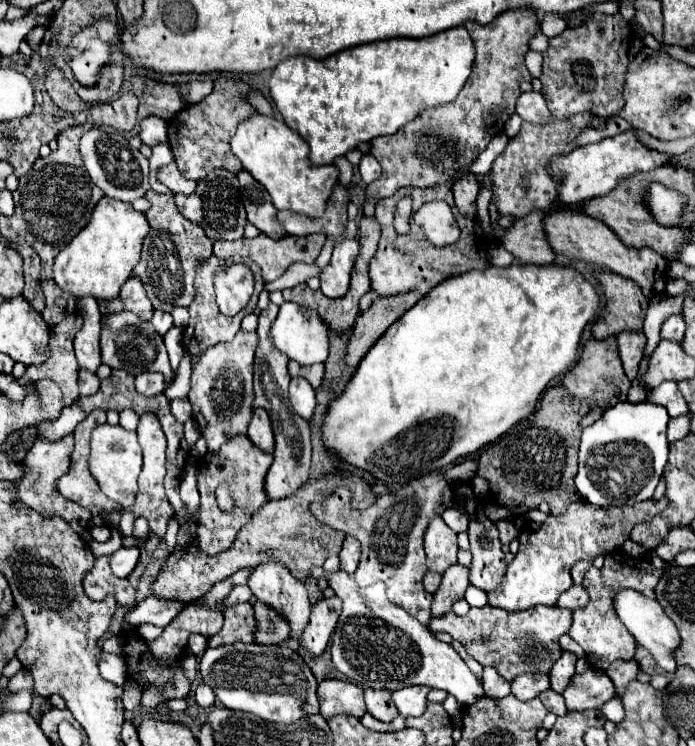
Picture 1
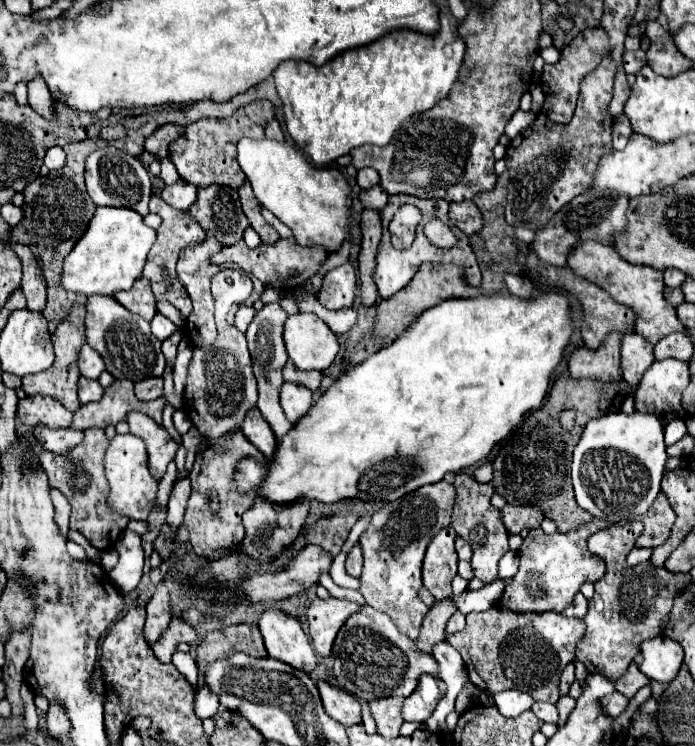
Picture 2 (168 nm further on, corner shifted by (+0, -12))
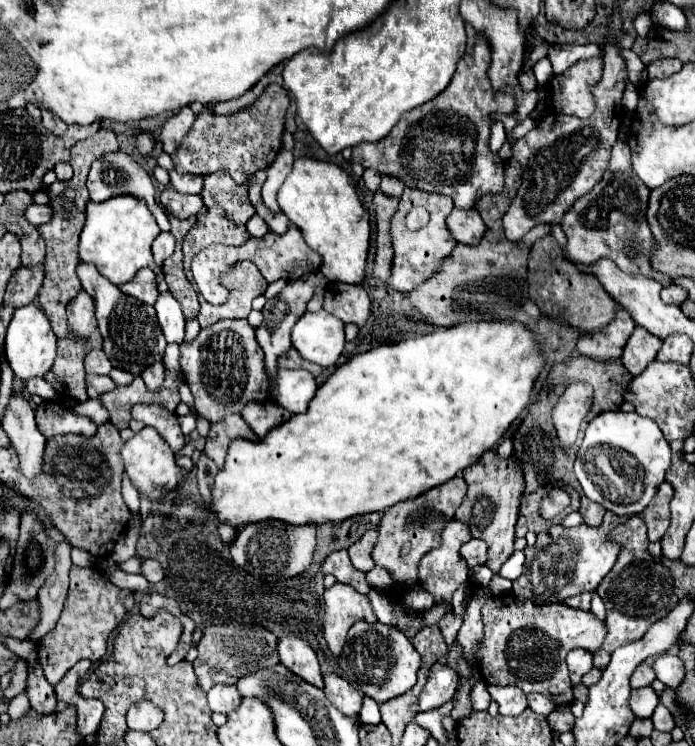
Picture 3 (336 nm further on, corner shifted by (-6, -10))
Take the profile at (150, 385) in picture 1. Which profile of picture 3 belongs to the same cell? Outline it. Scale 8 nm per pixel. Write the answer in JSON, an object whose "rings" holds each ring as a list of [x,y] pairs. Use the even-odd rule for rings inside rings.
{"rings":[[[154,362],[154,366],[148,366],[140,376],[146,382],[148,390],[158,390],[160,384],[164,382],[164,364],[162,362]]]}

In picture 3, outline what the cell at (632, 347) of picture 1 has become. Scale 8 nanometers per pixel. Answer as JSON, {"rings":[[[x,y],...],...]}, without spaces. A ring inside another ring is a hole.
{"rings":[[[636,326],[624,346],[622,364],[628,368],[628,372],[632,376],[638,376],[656,358],[660,346],[662,346],[662,340],[658,340],[656,336],[652,336],[644,328]]]}

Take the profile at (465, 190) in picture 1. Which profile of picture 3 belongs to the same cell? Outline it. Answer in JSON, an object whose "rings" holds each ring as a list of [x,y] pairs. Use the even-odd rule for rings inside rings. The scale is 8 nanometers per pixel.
{"rings":[[[454,208],[446,218],[446,226],[452,238],[458,238],[458,242],[462,244],[478,244],[482,238],[482,232],[486,230],[476,208],[470,208],[470,210]]]}

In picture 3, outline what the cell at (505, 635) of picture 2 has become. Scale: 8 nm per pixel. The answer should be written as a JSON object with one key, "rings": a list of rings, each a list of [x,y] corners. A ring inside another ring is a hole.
{"rings":[[[502,594],[486,602],[482,622],[486,632],[478,650],[482,680],[494,686],[518,686],[526,694],[544,694],[556,706],[572,704],[566,654],[574,648],[598,650],[606,636],[606,624],[592,612],[570,608],[564,602],[550,606],[534,604],[528,598],[518,598],[516,602],[514,594]]]}

